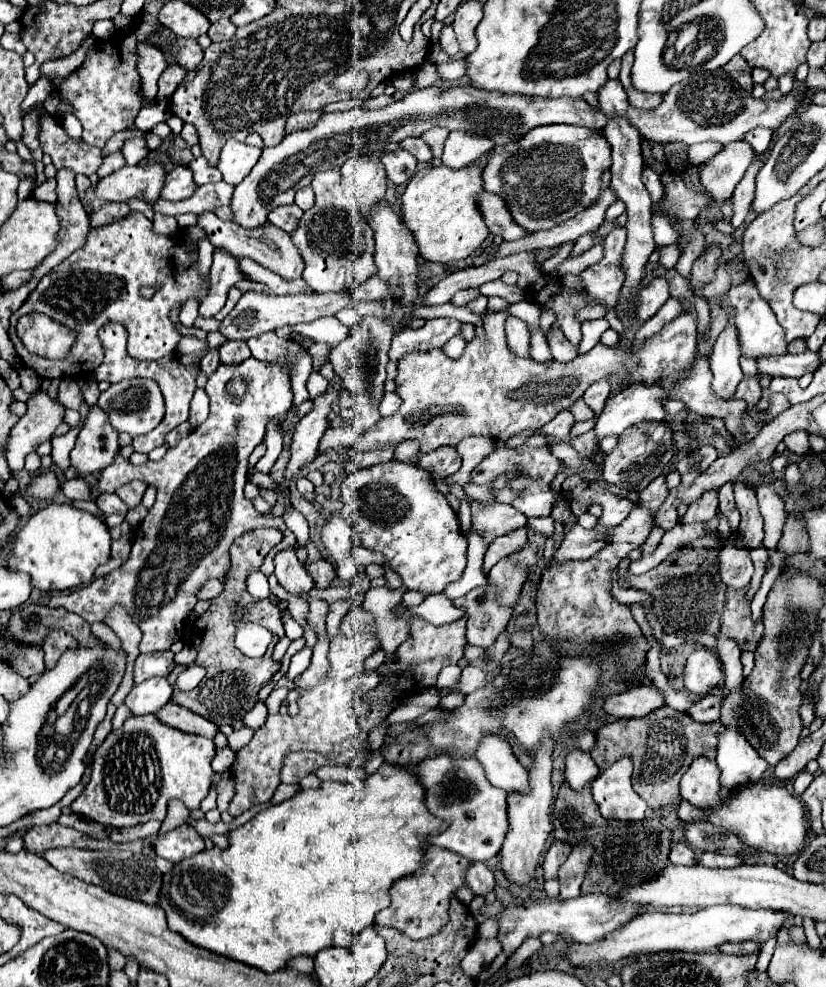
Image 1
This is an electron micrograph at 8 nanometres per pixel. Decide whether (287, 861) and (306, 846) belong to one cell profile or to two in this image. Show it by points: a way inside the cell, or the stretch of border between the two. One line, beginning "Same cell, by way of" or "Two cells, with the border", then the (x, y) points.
Same cell, by way of (297, 851)

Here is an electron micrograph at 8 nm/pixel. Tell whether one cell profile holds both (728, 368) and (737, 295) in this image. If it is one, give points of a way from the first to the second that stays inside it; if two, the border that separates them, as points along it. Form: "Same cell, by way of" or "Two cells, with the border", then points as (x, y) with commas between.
Two cells, with the border (708, 360), (708, 356), (712, 355), (719, 335), (725, 330), (730, 321), (735, 324), (742, 356)

